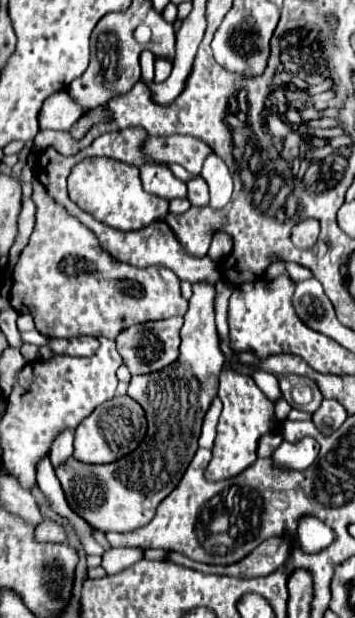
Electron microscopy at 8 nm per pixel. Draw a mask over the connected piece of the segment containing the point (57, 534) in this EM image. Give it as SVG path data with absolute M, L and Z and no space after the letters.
M43 519L43 523L39 525L39 529L37 529L35 535L37 535L39 541L53 541L53 543L67 541L67 529L65 529L65 525L61 525L57 521L51 521L51 519Z

